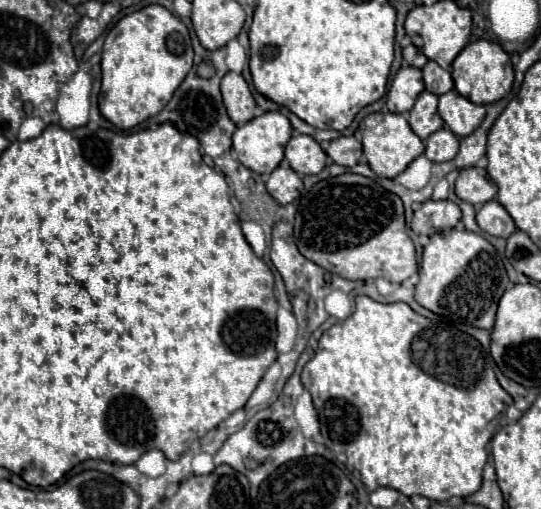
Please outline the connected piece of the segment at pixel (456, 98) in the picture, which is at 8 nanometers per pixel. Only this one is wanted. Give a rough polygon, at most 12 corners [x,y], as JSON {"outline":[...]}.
{"outline":[[454,89],[440,95],[438,111],[458,137],[470,135],[484,119]]}

